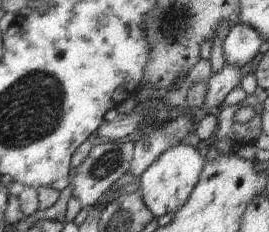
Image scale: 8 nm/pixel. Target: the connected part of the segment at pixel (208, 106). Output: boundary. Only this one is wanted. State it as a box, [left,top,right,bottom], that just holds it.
[203,64,244,112]

